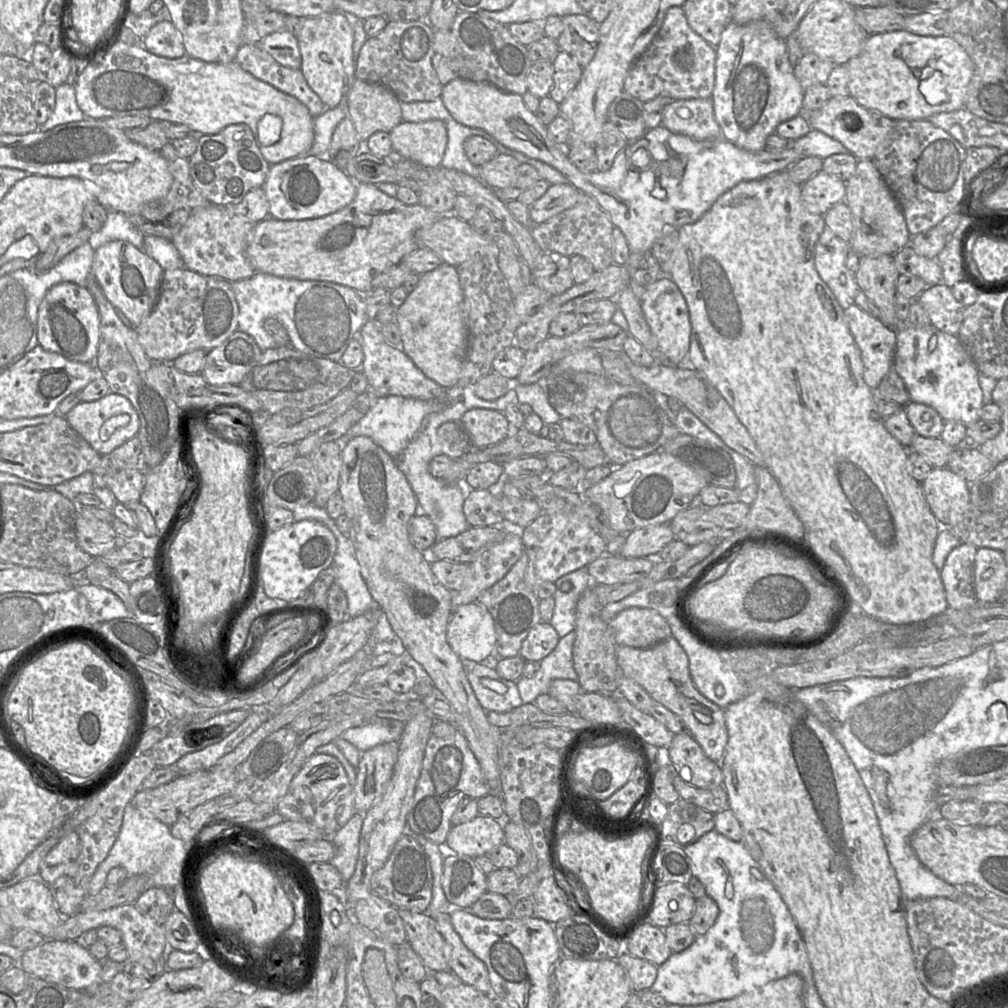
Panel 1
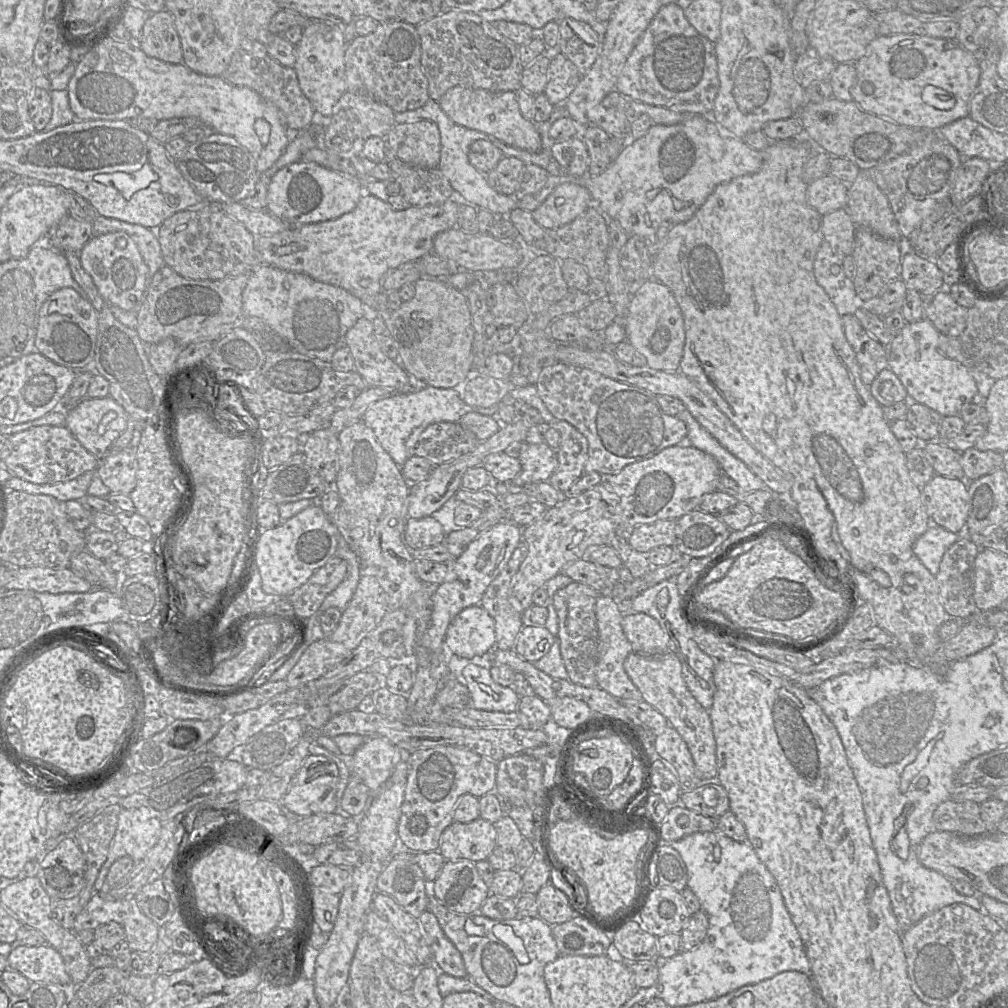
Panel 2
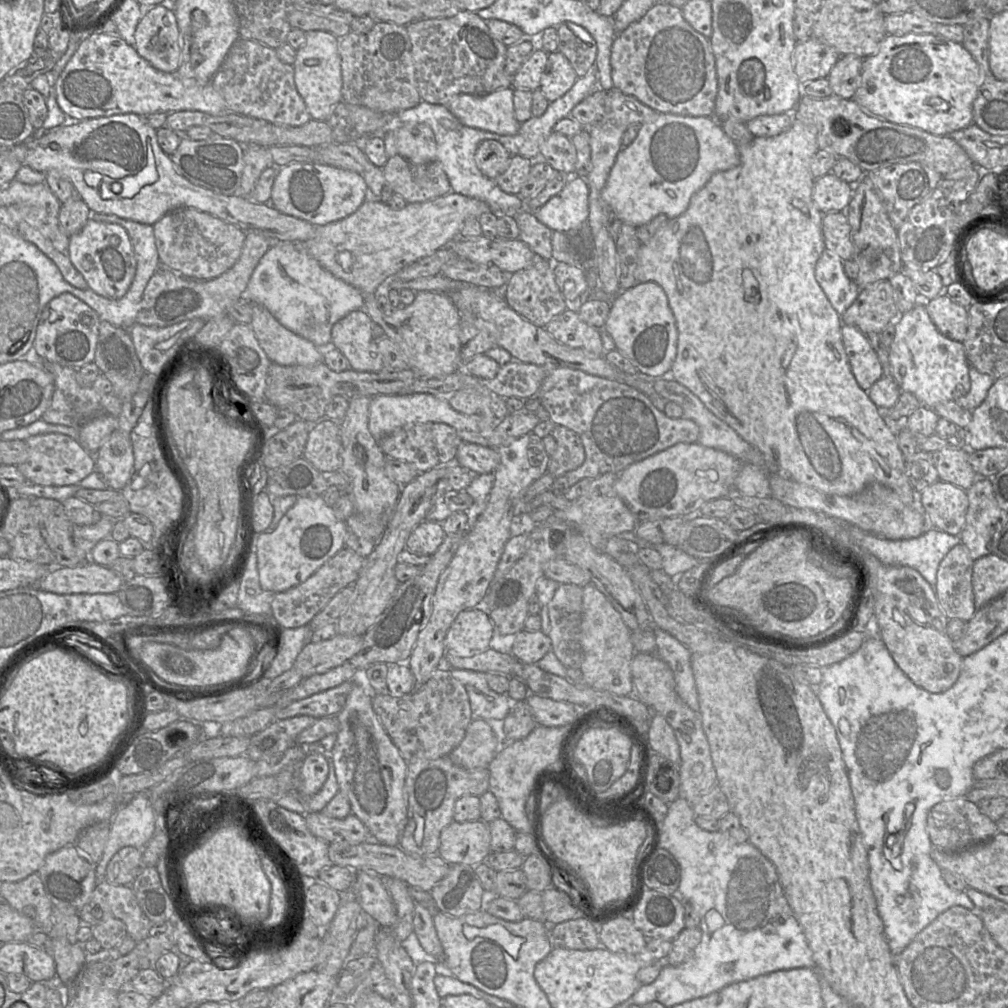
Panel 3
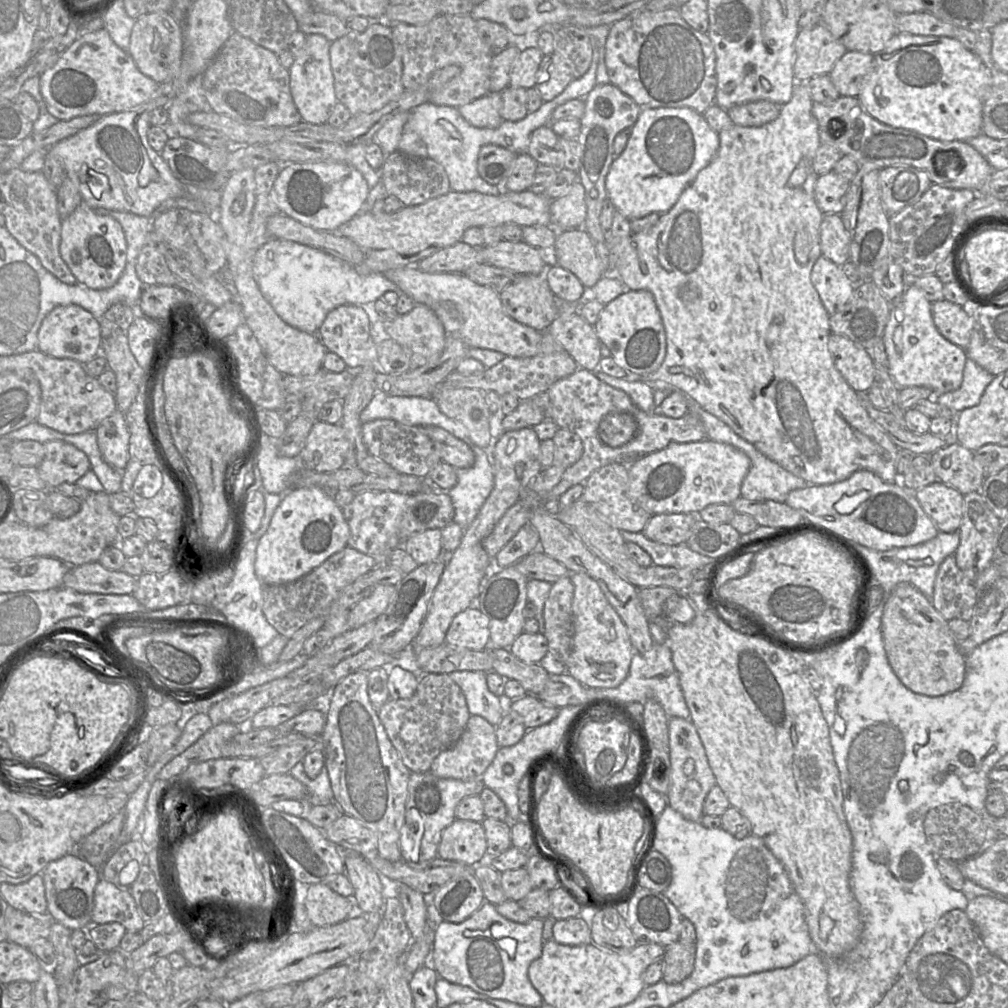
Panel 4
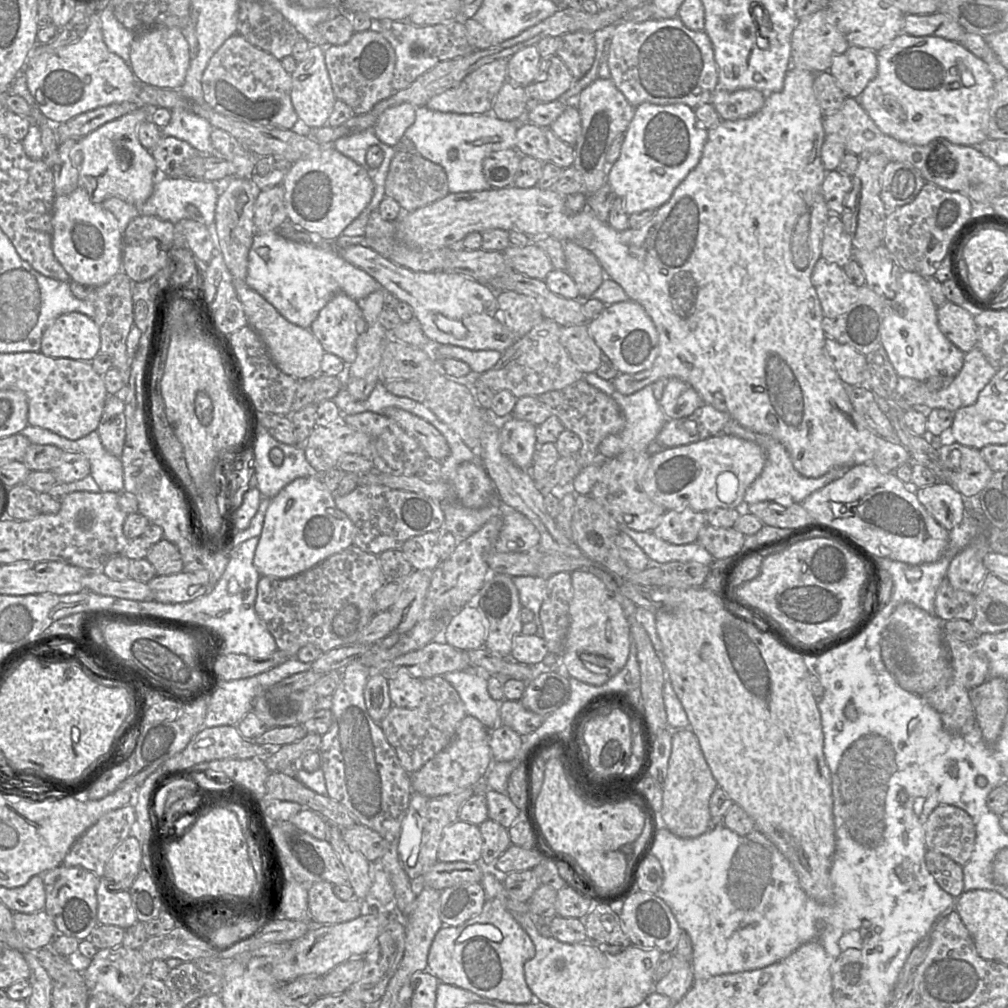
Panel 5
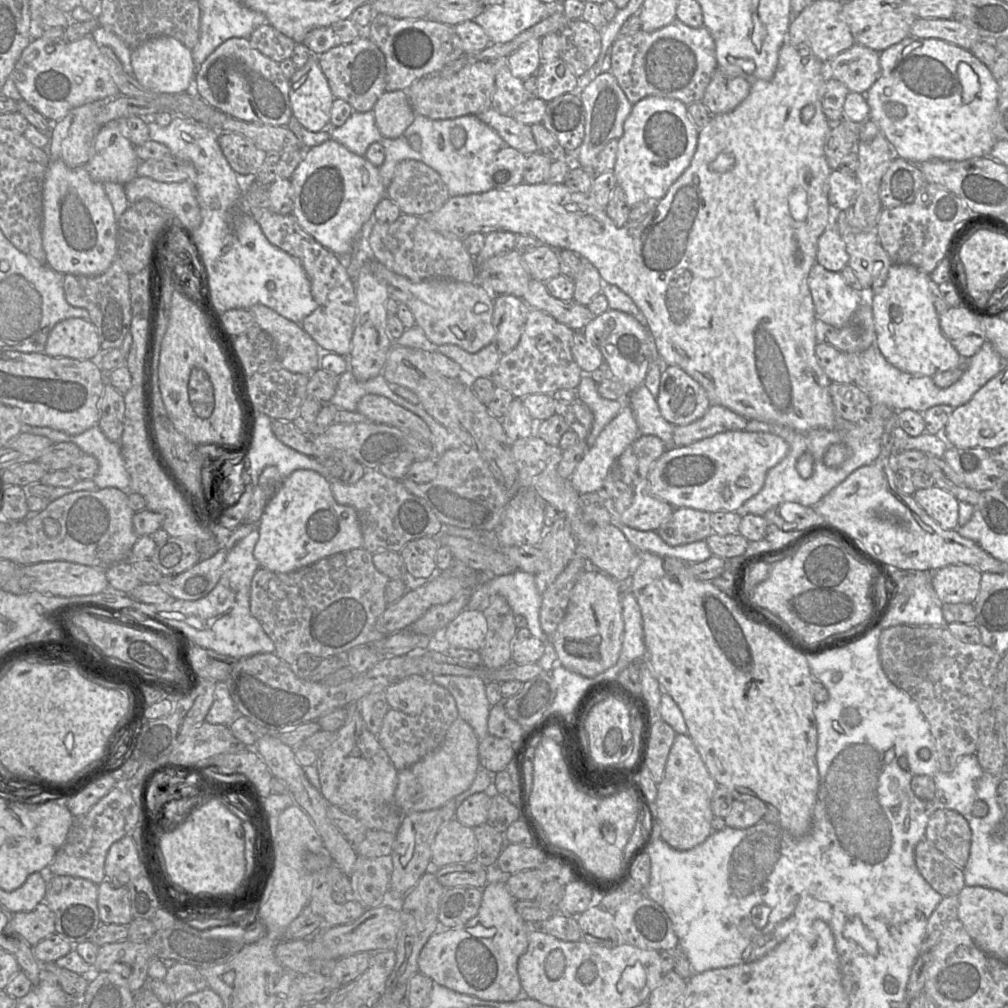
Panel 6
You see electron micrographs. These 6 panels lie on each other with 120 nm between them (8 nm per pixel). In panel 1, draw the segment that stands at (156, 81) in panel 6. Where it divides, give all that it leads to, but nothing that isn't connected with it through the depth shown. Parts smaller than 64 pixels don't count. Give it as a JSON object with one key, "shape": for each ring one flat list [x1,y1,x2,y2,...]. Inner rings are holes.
{"shape":[[160,21,143,37,143,47,152,54,177,59,186,54,181,33,171,21]]}

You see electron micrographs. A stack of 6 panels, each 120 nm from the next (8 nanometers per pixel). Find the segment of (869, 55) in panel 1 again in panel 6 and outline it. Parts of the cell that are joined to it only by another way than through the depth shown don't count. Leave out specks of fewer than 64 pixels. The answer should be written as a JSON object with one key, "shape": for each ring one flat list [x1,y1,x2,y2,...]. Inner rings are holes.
{"shape":[[908,36,899,43,879,53,880,75,871,88,865,93,869,106,869,118,874,121,889,142,894,154,916,165,930,160,965,161,974,158,989,157,996,143,994,123,998,104,998,84,989,68,979,61,970,50,965,50,946,41,934,38]]}

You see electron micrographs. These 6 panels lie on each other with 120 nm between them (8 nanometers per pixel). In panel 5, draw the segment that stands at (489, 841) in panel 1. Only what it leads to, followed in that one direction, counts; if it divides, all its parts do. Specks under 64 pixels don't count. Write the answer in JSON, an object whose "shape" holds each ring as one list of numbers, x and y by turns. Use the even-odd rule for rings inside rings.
{"shape":[[457,820,444,828,438,846,440,862,480,863,483,838,478,825]]}

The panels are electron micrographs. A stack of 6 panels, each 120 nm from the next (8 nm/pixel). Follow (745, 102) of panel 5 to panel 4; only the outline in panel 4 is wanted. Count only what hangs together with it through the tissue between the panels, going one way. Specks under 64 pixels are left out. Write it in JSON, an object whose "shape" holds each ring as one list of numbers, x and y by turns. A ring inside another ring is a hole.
{"shape":[[768,100,735,105,727,111,734,124,759,127,774,121,780,113,780,105]]}

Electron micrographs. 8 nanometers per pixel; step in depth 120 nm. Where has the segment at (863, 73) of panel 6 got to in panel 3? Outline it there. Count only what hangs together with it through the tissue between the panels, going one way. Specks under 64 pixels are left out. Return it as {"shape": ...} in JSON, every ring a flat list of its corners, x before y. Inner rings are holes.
{"shape":[[856,55,840,56,827,77,834,95,853,99,860,84,862,64,863,59]]}

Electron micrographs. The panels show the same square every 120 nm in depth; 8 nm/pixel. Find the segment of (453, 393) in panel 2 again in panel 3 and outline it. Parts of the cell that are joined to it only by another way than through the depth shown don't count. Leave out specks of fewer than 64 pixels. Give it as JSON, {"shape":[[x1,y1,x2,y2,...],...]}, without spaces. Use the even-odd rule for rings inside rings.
{"shape":[[429,393,379,394,370,400,368,429,379,441,399,428,427,422,445,423,453,427,463,441,488,446,488,440,479,433,479,421,479,415,465,415,454,410,449,404,448,397]]}

